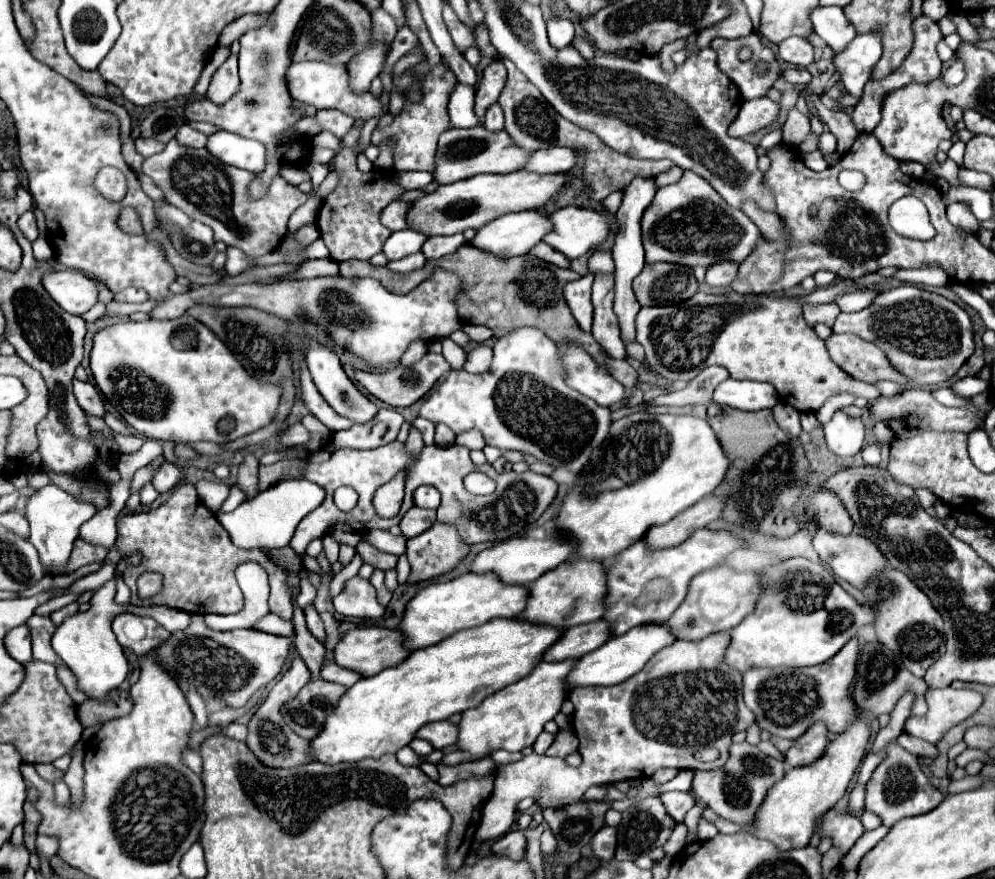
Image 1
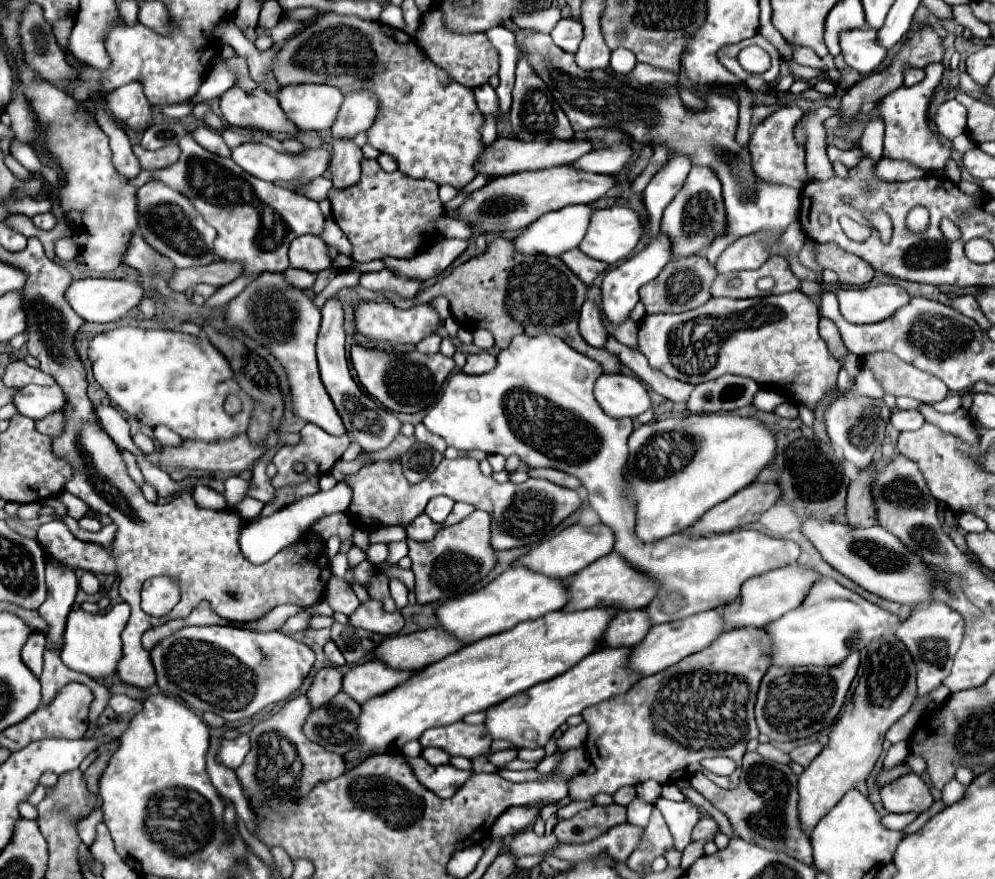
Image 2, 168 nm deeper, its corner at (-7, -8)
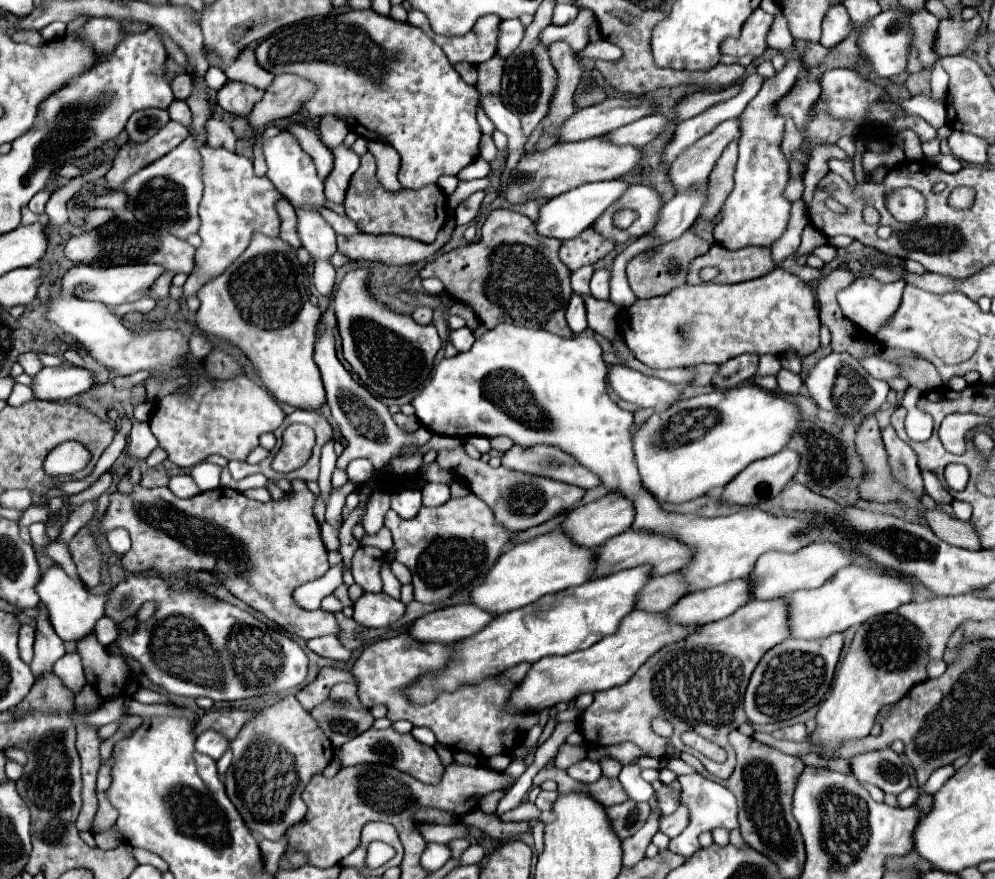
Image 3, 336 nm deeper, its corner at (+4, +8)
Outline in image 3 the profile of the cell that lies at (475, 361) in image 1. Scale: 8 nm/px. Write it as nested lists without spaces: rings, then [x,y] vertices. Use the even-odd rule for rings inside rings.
[[[459,328],[459,330],[451,330],[451,344],[457,348],[457,352],[465,352],[473,346],[475,336],[469,328]]]

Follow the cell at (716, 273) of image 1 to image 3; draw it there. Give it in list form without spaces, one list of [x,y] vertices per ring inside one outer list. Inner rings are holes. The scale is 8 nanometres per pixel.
[[[789,60],[775,78],[765,80],[759,94],[747,104],[747,108],[739,116],[741,138],[739,162],[735,170],[735,188],[723,206],[723,220],[713,230],[715,244],[727,250],[739,250],[745,246],[771,246],[787,230],[791,202],[783,196],[783,190],[789,182],[789,162],[781,152],[785,118],[779,116],[777,102],[793,88],[801,64],[801,60]]]

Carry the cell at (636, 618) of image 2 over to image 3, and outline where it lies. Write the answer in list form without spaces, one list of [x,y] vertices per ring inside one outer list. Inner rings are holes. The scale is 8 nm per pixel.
[[[679,572],[669,574],[669,576],[657,576],[657,578],[651,578],[639,590],[635,610],[665,612],[681,596],[685,596],[685,586],[683,586],[683,580],[681,580]]]

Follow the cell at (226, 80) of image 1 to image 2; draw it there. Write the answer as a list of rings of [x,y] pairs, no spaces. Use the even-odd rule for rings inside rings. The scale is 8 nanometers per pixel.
[[[230,88],[220,98],[220,110],[230,126],[282,132],[296,136],[298,128],[286,118],[276,98],[268,96],[264,90],[244,92],[240,88]]]

